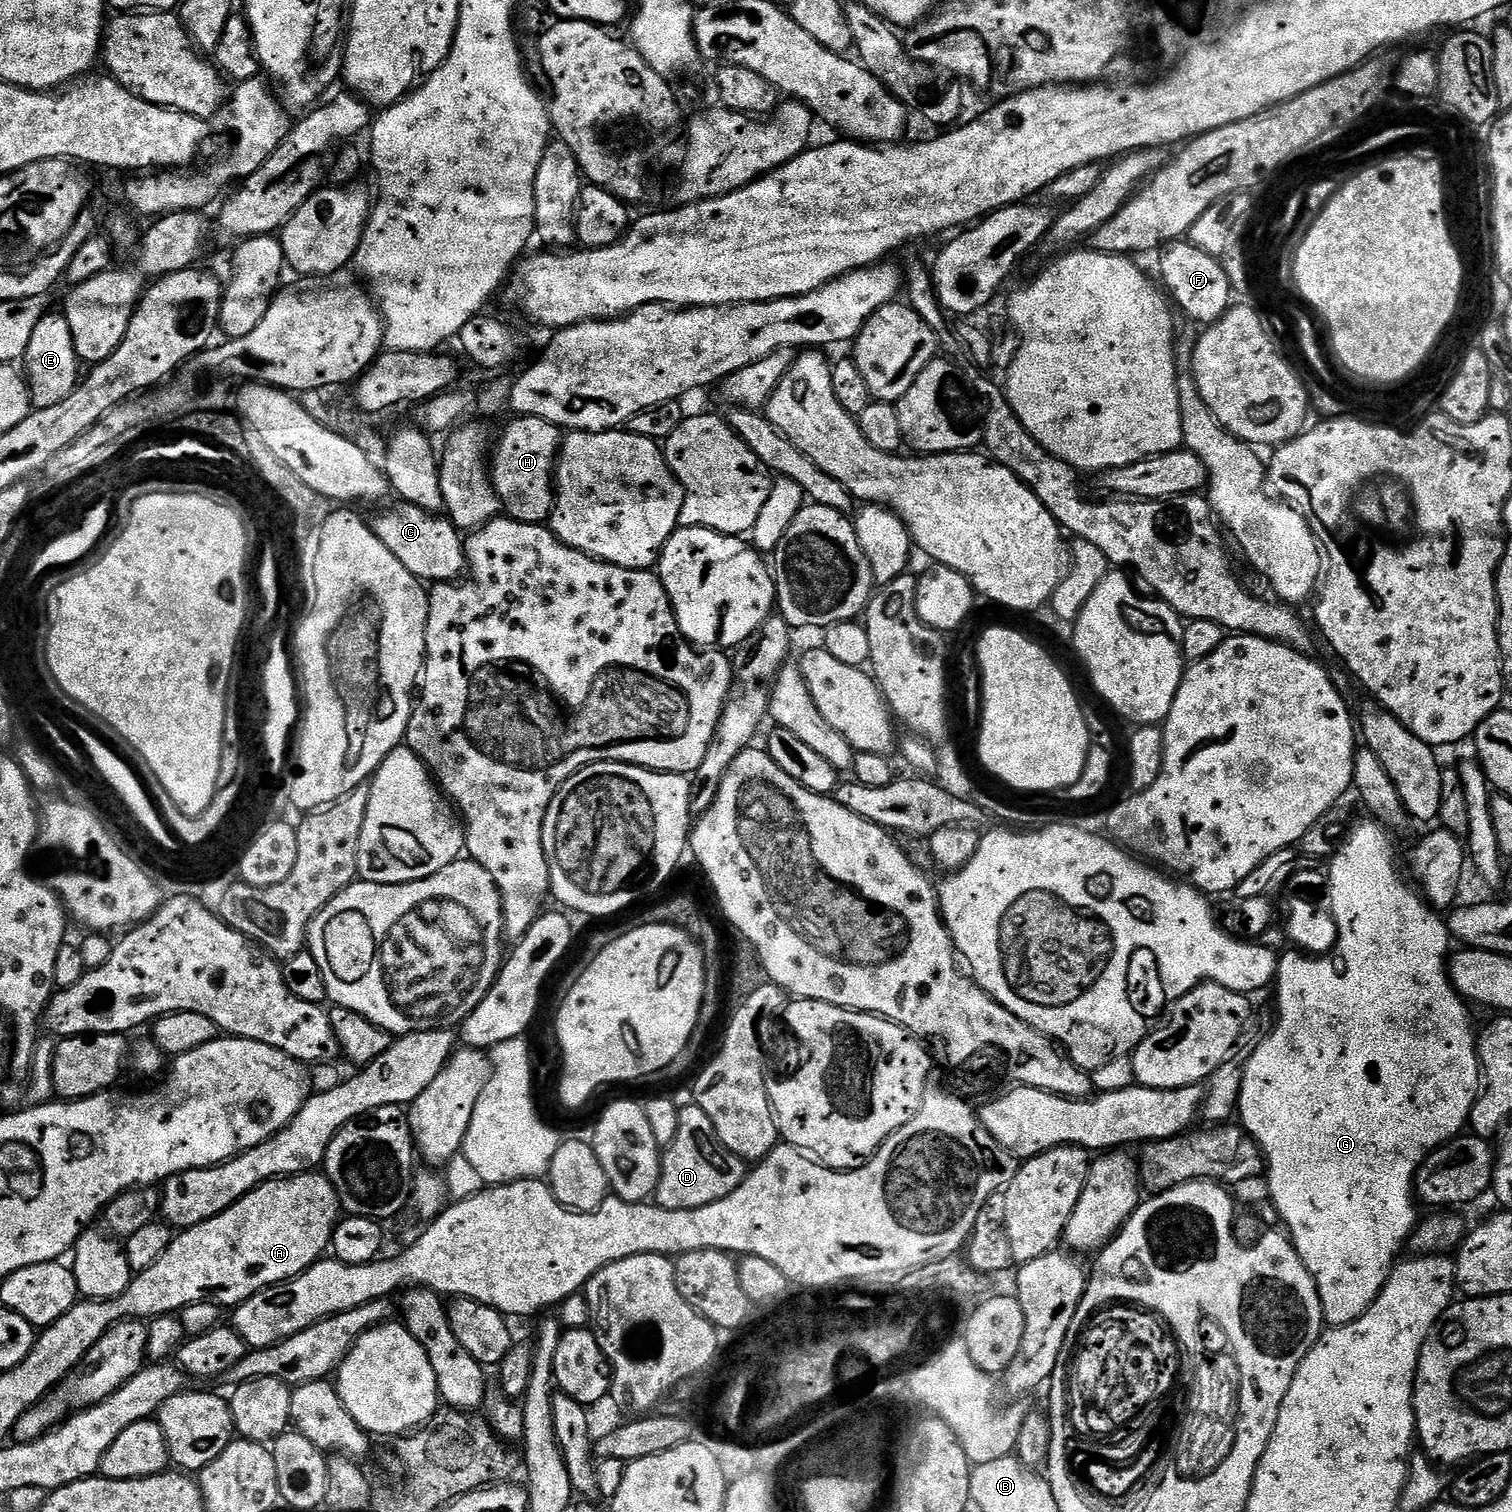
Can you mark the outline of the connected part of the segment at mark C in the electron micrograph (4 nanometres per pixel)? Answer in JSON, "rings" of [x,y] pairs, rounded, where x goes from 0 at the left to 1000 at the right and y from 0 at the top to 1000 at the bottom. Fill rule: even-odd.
{"rings":[[[262,332],[260,336],[245,344],[245,349],[255,364],[258,364],[258,366],[261,366],[261,369],[263,369],[263,372],[279,385],[286,384],[288,386],[295,386],[304,384],[308,380],[307,357],[298,344],[293,341],[282,339],[273,333]]]}

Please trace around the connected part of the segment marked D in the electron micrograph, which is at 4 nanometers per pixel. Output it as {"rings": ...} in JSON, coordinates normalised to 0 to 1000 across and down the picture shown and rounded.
{"rings":[[[460,729],[453,729],[448,737],[448,750],[446,750],[446,755],[438,760],[437,769],[437,781],[433,789],[433,796],[440,800],[456,800],[462,798],[470,798],[470,795],[475,795],[480,792],[485,787],[488,787],[489,782],[492,781],[493,777],[493,768],[489,767],[472,750],[472,745],[467,737]]]}

